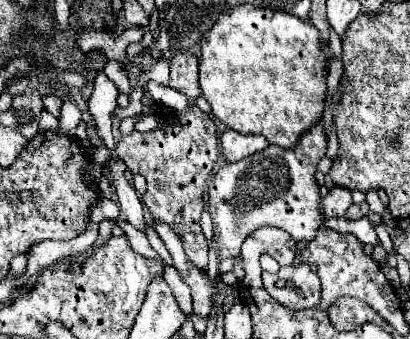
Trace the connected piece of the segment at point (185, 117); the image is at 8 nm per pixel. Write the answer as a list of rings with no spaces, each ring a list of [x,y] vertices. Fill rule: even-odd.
[[[176,51],[170,61],[168,85],[188,95],[190,109],[186,113],[176,113],[172,109],[160,111],[160,115],[164,115],[166,121],[162,129],[148,133],[132,131],[124,135],[118,147],[114,149],[114,155],[118,155],[132,173],[140,173],[146,177],[148,189],[142,195],[142,203],[148,207],[148,211],[156,221],[166,223],[180,237],[188,261],[200,271],[206,271],[208,239],[200,229],[200,213],[204,209],[202,195],[206,181],[212,173],[212,167],[218,161],[218,149],[216,149],[218,139],[216,139],[216,123],[212,121],[212,117],[194,105],[194,99],[200,95],[198,59],[190,53]]]

